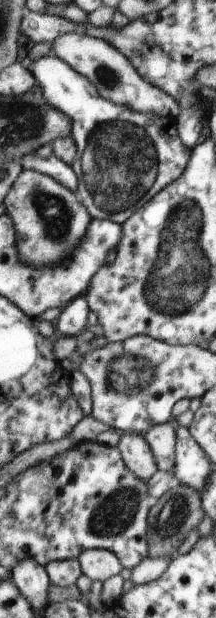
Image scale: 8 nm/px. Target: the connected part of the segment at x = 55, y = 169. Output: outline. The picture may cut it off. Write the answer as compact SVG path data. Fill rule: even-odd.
M28 154L21 158L20 164L24 169L38 172L56 179L62 183L64 187L68 187L72 191L77 190L77 168L65 164L59 160L55 155L48 158L40 158L35 154Z

